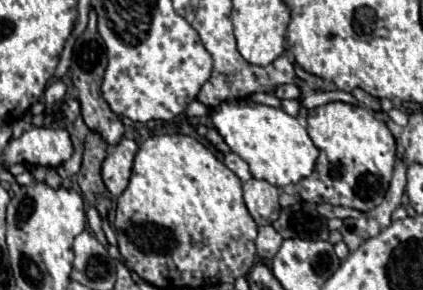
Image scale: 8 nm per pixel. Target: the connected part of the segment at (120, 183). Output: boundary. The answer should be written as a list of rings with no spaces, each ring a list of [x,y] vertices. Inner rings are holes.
[[[123,138],[107,154],[107,158],[103,162],[103,182],[113,198],[119,198],[121,192],[127,188],[135,154],[137,154],[137,144],[127,138]]]

